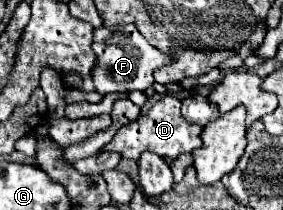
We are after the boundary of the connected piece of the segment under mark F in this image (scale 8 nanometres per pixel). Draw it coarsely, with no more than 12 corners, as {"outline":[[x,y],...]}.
{"outline":[[133,24],[95,28],[95,92],[147,90],[167,64]]}

